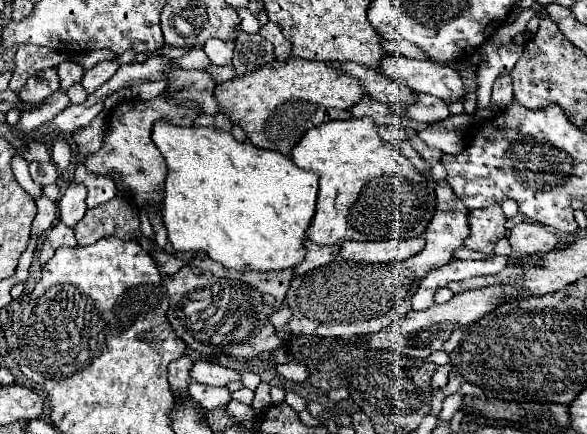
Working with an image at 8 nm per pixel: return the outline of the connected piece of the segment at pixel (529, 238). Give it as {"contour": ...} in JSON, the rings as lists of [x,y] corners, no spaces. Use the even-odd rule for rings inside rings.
{"contour":[[[521,222],[509,232],[509,242],[515,254],[537,254],[537,252],[551,252],[557,248],[559,240],[547,226],[537,222]]]}

